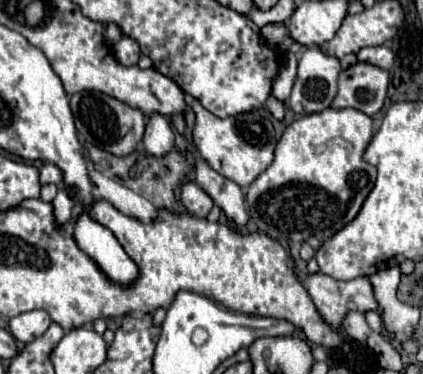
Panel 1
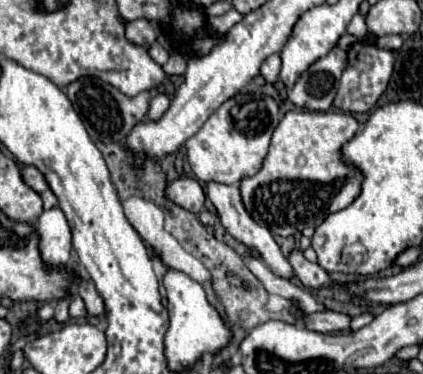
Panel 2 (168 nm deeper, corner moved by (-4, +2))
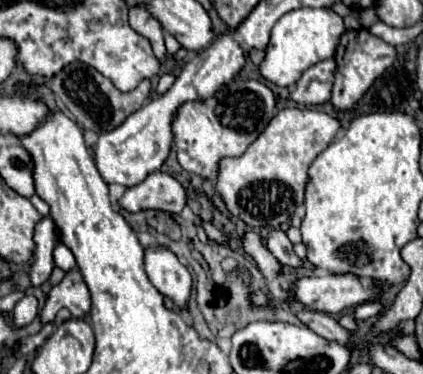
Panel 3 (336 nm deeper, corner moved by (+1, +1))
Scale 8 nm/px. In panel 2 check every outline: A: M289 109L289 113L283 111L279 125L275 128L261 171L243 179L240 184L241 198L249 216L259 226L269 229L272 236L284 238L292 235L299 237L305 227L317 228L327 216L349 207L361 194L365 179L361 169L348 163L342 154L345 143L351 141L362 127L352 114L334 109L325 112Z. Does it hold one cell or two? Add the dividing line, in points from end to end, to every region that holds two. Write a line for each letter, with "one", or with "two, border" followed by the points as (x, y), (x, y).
A: one

